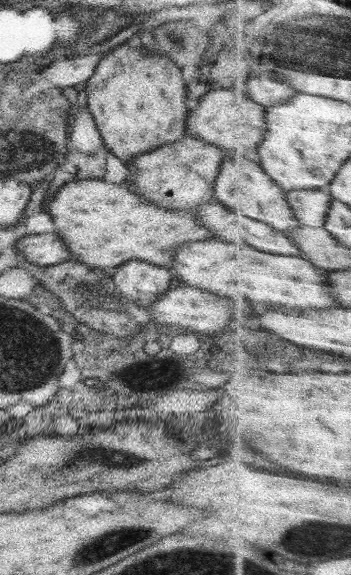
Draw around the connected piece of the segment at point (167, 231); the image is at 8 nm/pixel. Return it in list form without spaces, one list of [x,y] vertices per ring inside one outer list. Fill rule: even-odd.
[[[86,178],[68,182],[60,187],[53,198],[48,199],[45,211],[51,215],[55,225],[54,233],[64,242],[68,252],[72,253],[72,259],[86,264],[88,268],[115,268],[126,261],[146,261],[150,265],[169,269],[174,263],[176,247],[188,241],[214,240],[210,237],[212,232],[198,225],[196,217],[190,211],[174,211],[174,209],[166,211],[154,207],[152,201],[142,201],[142,199],[143,197],[135,193],[135,187],[127,180],[118,185],[103,179]]]

